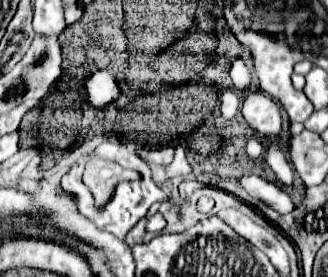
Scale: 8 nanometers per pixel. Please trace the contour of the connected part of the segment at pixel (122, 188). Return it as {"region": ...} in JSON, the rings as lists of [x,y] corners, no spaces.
{"region":[[[151,178],[121,182],[117,186],[113,200],[109,202],[109,206],[105,206],[105,210],[93,208],[91,194],[87,192],[87,188],[83,184],[77,184],[77,190],[75,190],[77,208],[85,216],[89,216],[93,222],[97,222],[101,228],[109,230],[113,236],[123,238],[141,218],[145,217],[151,206],[147,203],[147,194],[149,194],[147,180],[151,180]]]}

